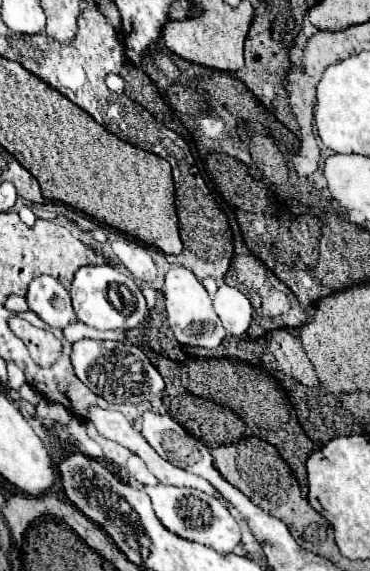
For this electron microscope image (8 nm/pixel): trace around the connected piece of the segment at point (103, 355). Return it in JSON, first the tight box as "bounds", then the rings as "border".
{"bounds":[71,339,165,403],"border":[[[81,339],[73,343],[71,363],[75,375],[97,395],[113,403],[141,403],[149,401],[153,395],[163,393],[165,383],[159,371],[151,365],[149,357],[129,341],[97,341],[97,339]]]}

